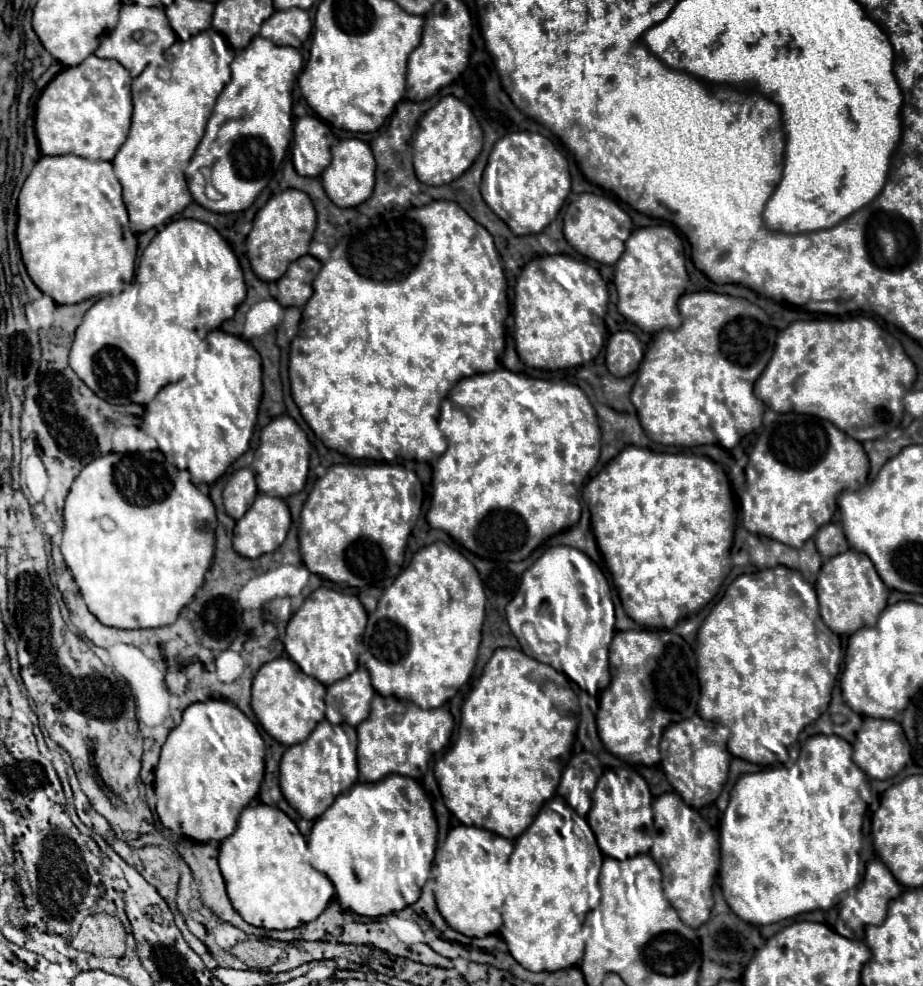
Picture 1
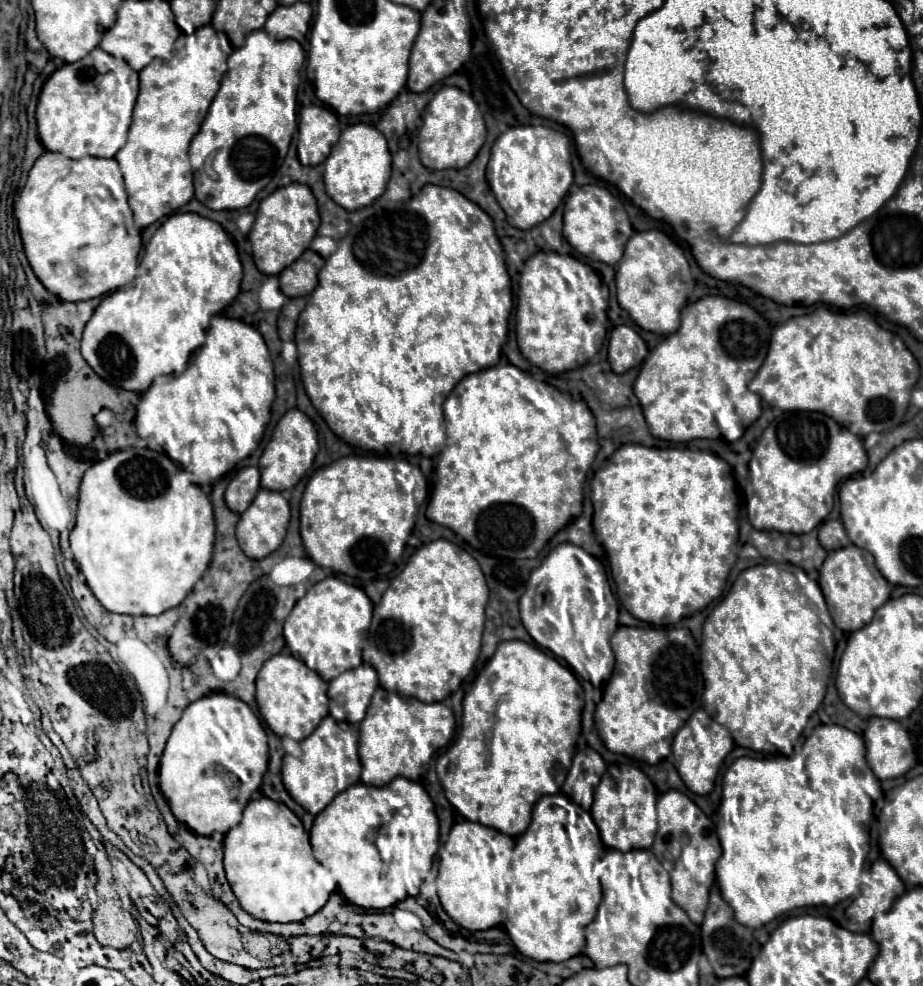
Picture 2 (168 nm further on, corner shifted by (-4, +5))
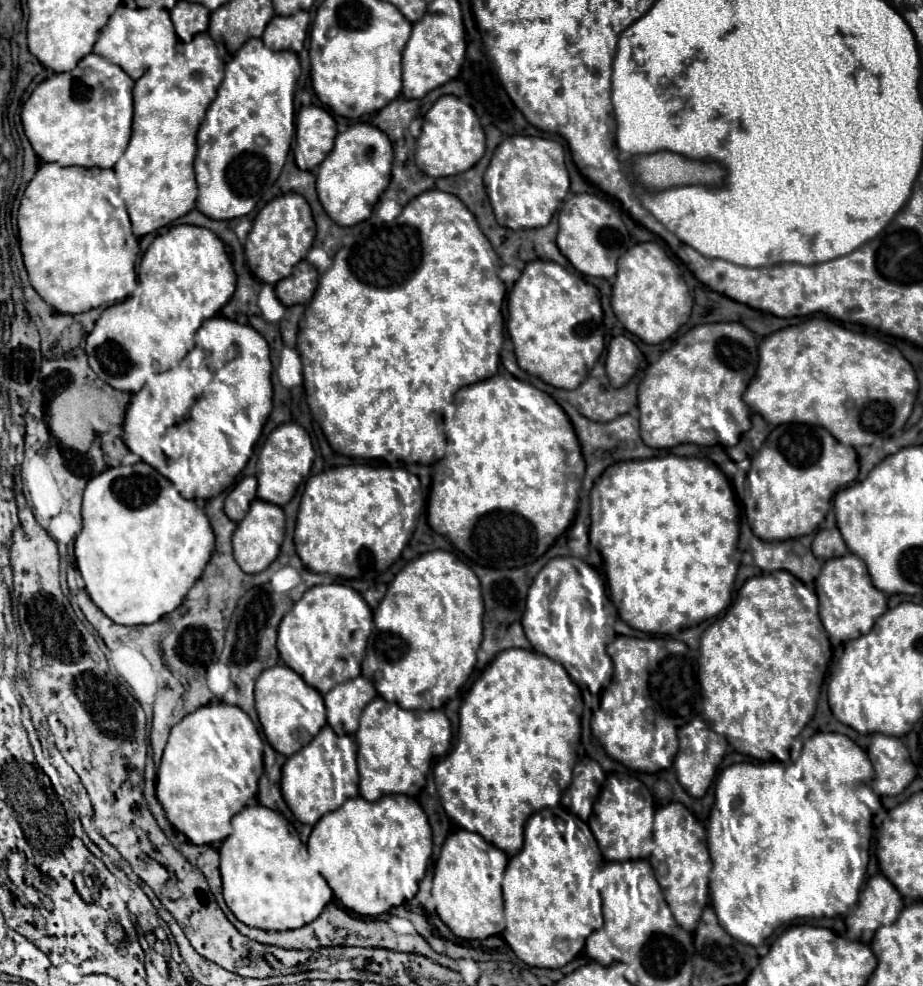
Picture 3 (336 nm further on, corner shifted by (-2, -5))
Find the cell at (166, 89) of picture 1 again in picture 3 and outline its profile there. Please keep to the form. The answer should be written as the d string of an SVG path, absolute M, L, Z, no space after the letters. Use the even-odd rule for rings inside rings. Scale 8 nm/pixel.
M200 33L189 43L184 43L176 35L146 35L146 37L148 39L144 39L144 45L140 45L144 47L144 63L148 68L155 64L155 69L148 69L136 81L132 139L126 153L114 165L116 177L120 181L120 197L126 203L132 233L136 237L144 237L160 227L166 227L178 217L194 209L196 195L198 195L194 169L192 169L192 163L196 157L196 131L224 79L222 57L227 53L225 46L222 43L217 44L208 33Z

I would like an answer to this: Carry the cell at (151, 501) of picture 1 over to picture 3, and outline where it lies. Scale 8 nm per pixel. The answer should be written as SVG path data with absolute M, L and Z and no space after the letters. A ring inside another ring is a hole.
M136 463L132 467L110 467L106 469L104 473L96 475L94 479L88 481L86 489L84 489L84 501L82 501L82 519L84 519L84 527L82 527L82 533L76 537L76 545L74 545L74 555L76 555L76 565L78 565L78 571L82 573L84 577L84 583L86 583L86 591L92 599L92 603L106 615L110 617L114 623L118 625L150 625L150 623L156 623L160 617L172 613L180 603L182 599L186 597L186 593L194 587L194 583L200 579L204 567L208 565L210 561L210 555L212 555L212 549L214 549L214 533L212 533L212 527L210 527L210 521L208 517L204 515L204 511L194 503L194 501L188 501L180 495L180 491L162 475L158 473L154 467L146 465L146 463Z

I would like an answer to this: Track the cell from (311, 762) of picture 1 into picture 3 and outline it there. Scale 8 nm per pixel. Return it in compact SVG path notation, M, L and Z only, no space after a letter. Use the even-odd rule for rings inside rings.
M324 727L302 751L288 757L282 767L282 795L300 823L314 825L324 813L338 809L346 799L358 795L356 743L350 735L338 737L332 727Z

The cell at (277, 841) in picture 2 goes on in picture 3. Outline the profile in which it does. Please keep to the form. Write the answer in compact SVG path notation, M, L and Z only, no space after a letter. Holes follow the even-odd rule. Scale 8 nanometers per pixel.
M252 805L242 809L232 819L232 827L234 833L226 837L220 847L220 875L224 883L224 899L230 911L242 923L264 931L298 929L314 921L322 913L322 909L332 901L332 889L320 875L308 871L306 845L300 841L298 831L286 821L286 817L264 805Z

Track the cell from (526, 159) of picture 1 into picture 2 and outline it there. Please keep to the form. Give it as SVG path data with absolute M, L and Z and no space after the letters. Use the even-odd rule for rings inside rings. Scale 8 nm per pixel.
M510 127L492 145L486 179L504 209L508 223L518 229L532 229L552 215L574 181L568 137L550 127Z

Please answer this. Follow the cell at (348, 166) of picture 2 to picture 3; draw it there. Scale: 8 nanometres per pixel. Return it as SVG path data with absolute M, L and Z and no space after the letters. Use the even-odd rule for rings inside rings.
M356 123L344 133L340 133L336 137L334 149L318 167L316 175L318 197L330 219L344 227L352 227L360 221L366 221L372 215L372 209L378 203L382 191L390 183L390 167L392 145L386 133L366 123Z

